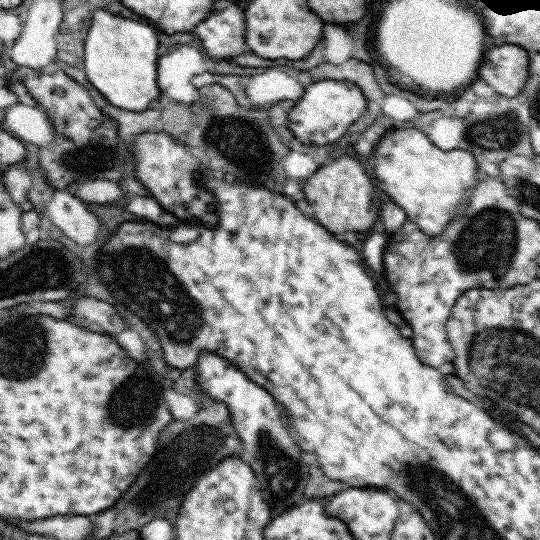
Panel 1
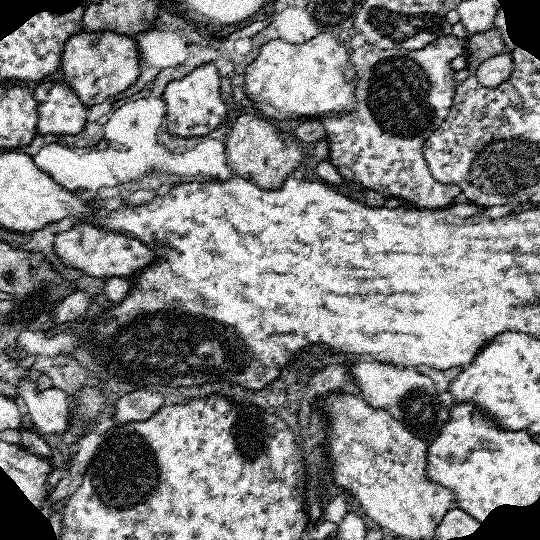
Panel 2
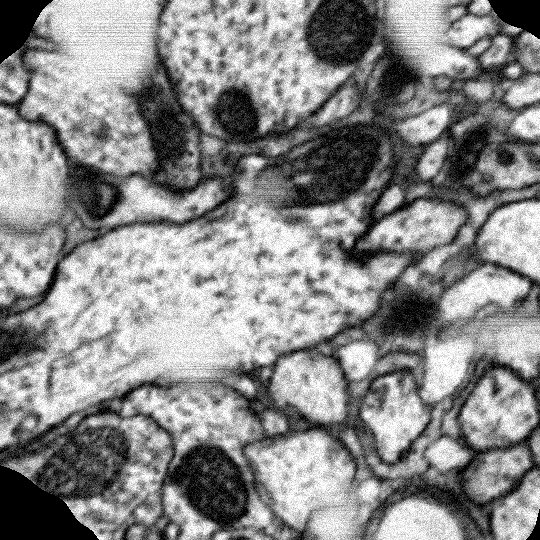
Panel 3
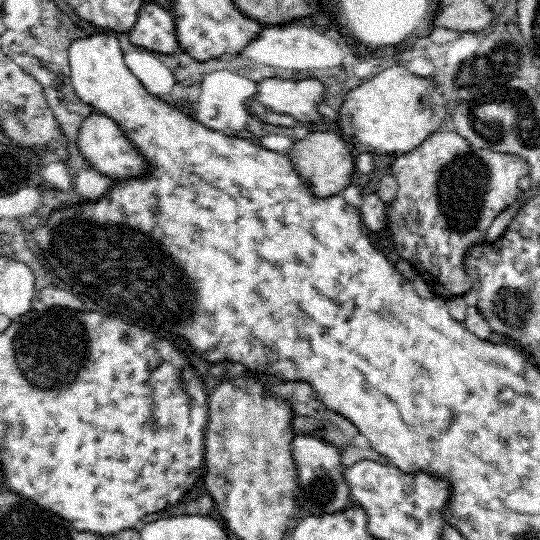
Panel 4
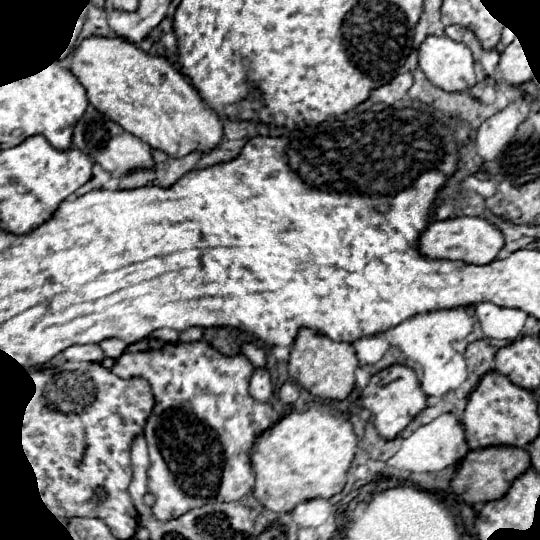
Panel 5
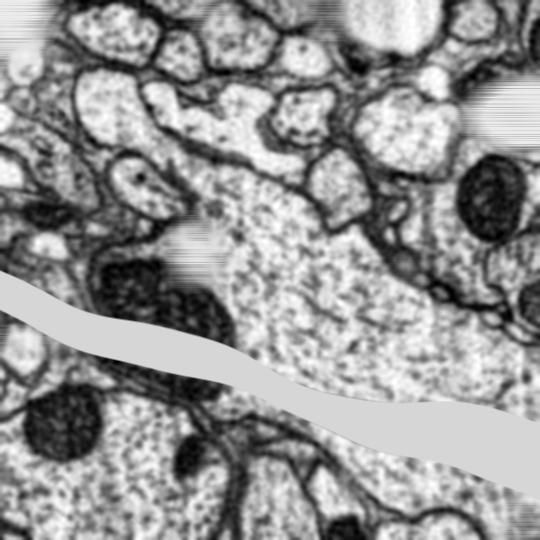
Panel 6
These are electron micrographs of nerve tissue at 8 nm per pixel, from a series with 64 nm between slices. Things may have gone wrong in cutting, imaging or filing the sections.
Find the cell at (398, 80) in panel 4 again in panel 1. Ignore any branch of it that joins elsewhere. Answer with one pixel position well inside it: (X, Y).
(429, 185)

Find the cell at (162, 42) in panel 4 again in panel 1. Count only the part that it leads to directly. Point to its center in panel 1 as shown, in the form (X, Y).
(222, 33)

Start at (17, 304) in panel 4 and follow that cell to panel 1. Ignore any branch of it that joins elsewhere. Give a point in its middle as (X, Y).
(1, 214)

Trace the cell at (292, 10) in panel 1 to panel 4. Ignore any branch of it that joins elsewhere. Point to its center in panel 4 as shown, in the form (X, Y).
(207, 23)

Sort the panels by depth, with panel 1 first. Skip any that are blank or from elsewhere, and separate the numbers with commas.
1, 3, 2, 6, 5, 4

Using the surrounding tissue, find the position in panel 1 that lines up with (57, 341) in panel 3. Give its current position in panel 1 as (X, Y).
(416, 454)

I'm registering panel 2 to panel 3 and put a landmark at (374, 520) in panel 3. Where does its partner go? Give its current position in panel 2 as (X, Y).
(251, 17)

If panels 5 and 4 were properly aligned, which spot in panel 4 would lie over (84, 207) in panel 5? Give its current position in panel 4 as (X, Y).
(388, 444)

